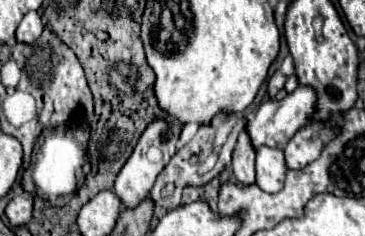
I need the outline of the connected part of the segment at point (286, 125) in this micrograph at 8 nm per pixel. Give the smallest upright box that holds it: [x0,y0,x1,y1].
[247,86,317,150]

